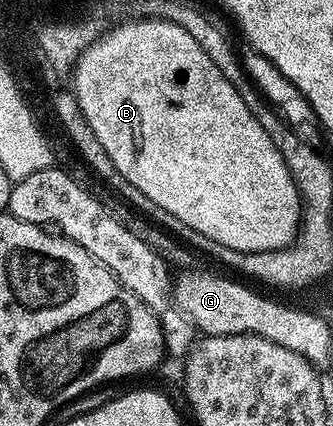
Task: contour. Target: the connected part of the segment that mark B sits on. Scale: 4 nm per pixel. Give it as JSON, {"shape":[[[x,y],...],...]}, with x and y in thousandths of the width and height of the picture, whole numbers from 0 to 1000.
{"shape":[[[393,42],[387,52],[360,54],[312,75],[246,122],[222,155],[219,185],[216,232],[231,258],[234,251],[246,258],[246,270],[270,296],[261,298],[267,315],[282,317],[288,331],[300,331],[300,340],[312,340],[315,357],[372,423],[420,444],[420,453],[432,453],[444,472],[462,472],[495,498],[517,500],[535,526],[583,538],[589,547],[610,549],[658,575],[715,589],[829,587],[868,582],[883,570],[907,521],[907,465],[895,460],[895,437],[883,430],[877,406],[853,369],[841,369],[841,350],[829,350],[817,322],[793,312],[781,284],[757,275],[757,256],[733,246],[733,228],[709,218],[697,188],[673,181],[673,171],[661,171],[661,162],[637,153],[637,134],[625,134],[625,124],[601,115],[601,103],[589,99],[589,87],[577,87],[577,77],[541,68],[541,59],[508,54],[502,45]]]}

